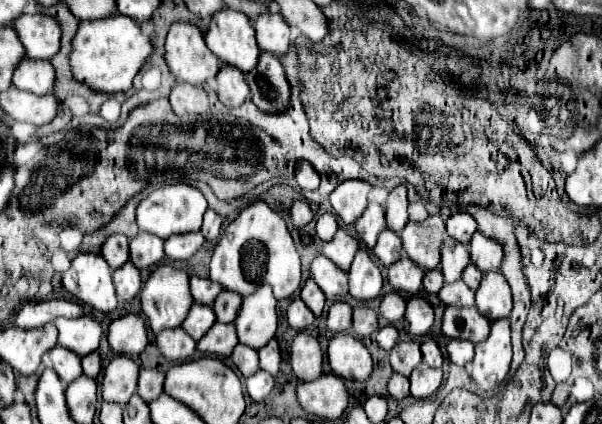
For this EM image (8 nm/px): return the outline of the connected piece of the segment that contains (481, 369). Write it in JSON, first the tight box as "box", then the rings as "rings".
{"box":[469,318,511,392],"rings":[[[501,318],[497,322],[491,322],[489,338],[475,346],[469,376],[479,390],[491,392],[509,374],[509,364],[511,364],[509,318]]]}

